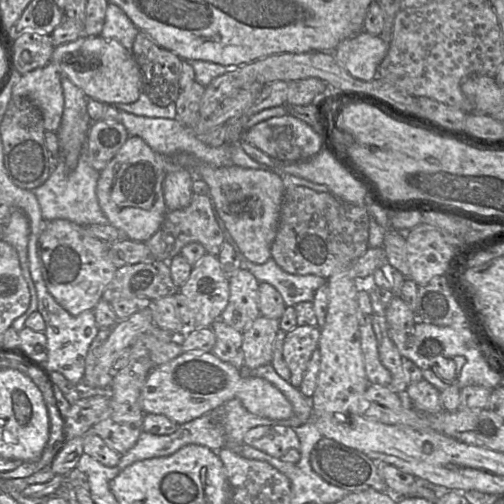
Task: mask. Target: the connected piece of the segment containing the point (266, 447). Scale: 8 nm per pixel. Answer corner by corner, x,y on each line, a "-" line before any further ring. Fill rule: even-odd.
282,425
251,428
242,444
256,448
274,458
281,458
291,449
299,450
300,442
294,428

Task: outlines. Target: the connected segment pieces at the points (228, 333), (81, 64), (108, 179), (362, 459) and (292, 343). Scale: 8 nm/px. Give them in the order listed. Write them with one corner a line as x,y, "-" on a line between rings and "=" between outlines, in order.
221,319
216,320
211,329
216,336
211,353
237,370
242,369
244,367
243,332
234,329
=
83,36
53,49
50,62
58,67
62,77
79,87
88,99
108,105
131,104
143,92
143,76
132,51
115,39
=
129,136
107,167
100,172
96,193
108,223
118,228
123,237
146,242
160,228
168,210
163,194
167,163
173,157
156,153
143,139
=
322,438
310,454
312,470
327,483
346,490
348,493
374,490
389,492
386,483
380,475
379,462
369,458
364,453
346,447
334,440
=
296,326
287,332
283,341
282,356
290,370
289,383
299,388
307,364
318,347
321,329
317,326

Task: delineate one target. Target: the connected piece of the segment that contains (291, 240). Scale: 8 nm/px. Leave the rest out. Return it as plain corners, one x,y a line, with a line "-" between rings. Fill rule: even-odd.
295,186
285,190
271,259
293,275
317,275
325,279
346,269
368,246
370,215
365,206
347,203
331,192

